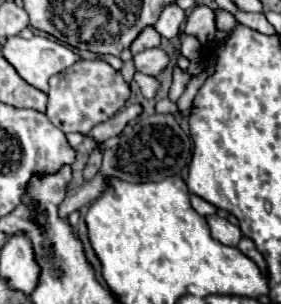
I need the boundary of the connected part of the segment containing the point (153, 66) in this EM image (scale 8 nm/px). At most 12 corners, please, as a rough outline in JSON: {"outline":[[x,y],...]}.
{"outline":[[162,48],[134,56],[136,70],[158,76],[170,64]]}

